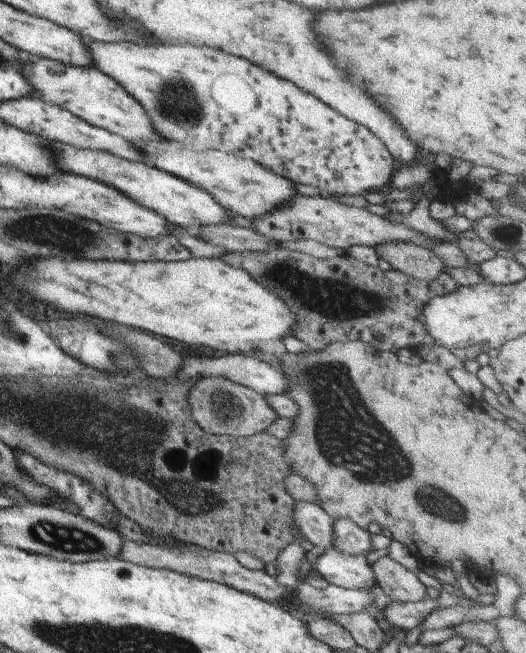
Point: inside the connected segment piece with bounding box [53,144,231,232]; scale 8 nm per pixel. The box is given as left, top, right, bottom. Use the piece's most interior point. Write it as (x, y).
(181, 204)

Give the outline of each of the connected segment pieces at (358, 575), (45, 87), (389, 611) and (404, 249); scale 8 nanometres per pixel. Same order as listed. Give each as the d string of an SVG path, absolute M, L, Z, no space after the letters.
M327 550L311 564L309 560L301 562L297 583L303 582L303 578L317 570L317 574L327 582L328 585L335 585L345 590L370 590L370 587L377 585L377 580L372 568L366 561L367 554L361 556L346 555L342 552Z
M37 57L35 62L21 62L19 72L33 88L35 95L49 104L56 104L89 124L120 136L132 143L163 142L165 138L151 126L145 110L119 84L95 67L79 68Z
M423 598L417 602L391 601L382 609L382 617L391 628L409 630L419 625L422 620L431 614L437 604L435 599Z
M383 242L372 248L377 256L387 261L392 270L413 278L433 280L444 267L430 249L413 242Z

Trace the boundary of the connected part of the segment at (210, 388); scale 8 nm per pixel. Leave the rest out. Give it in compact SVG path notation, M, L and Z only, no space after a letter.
M202 378L187 392L189 416L201 430L210 435L229 435L230 437L249 437L265 431L275 418L275 410L269 408L263 395L250 388L239 386L226 378Z

